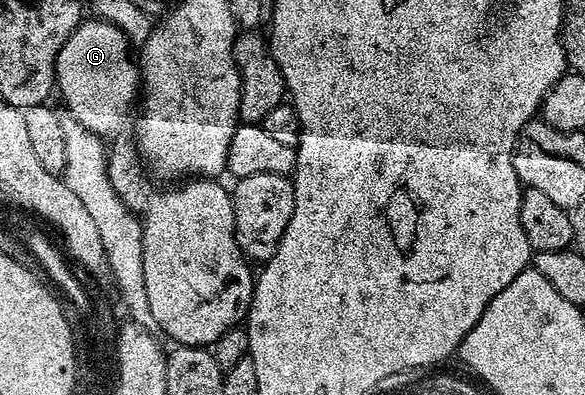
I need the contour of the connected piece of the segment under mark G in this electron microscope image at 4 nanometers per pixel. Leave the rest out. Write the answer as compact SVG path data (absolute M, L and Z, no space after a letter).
M97 16L91 19L91 22L79 22L72 36L64 40L64 48L60 48L54 65L57 93L62 93L70 109L67 110L69 117L84 124L88 132L105 142L108 180L112 182L112 188L116 188L120 200L124 200L133 214L140 216L144 248L144 292L148 292L148 308L152 312L154 326L162 329L171 338L171 343L179 346L213 347L214 341L221 334L245 323L256 281L252 270L250 274L251 263L236 240L234 199L231 191L227 187L225 190L218 180L196 178L163 188L147 173L138 157L138 148L134 145L135 103L140 98L139 63L130 59L131 43L119 26L104 22Z

